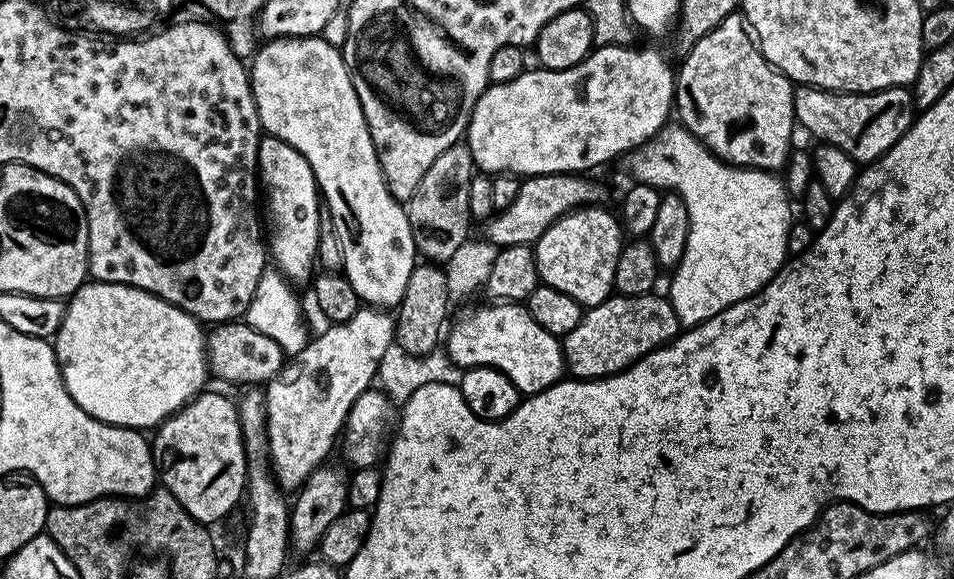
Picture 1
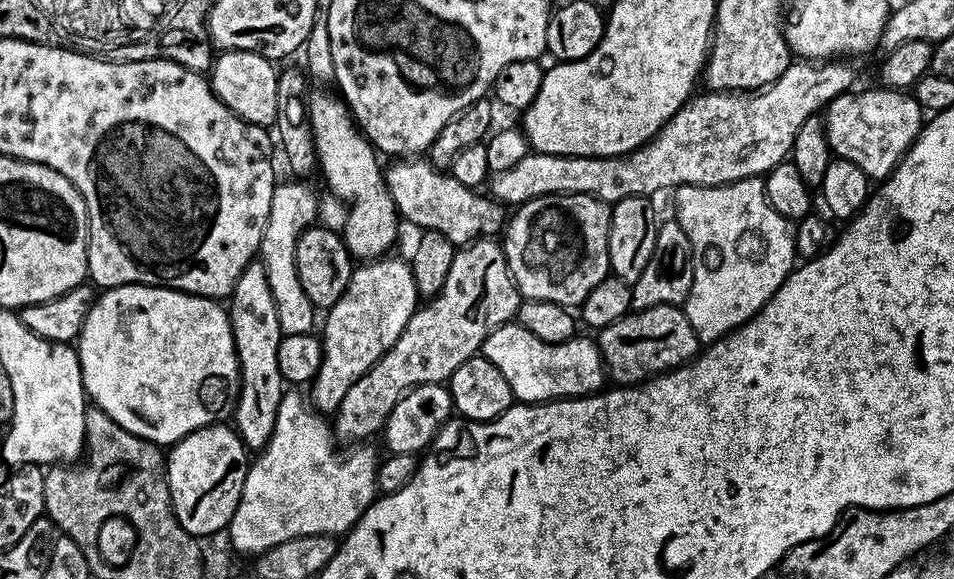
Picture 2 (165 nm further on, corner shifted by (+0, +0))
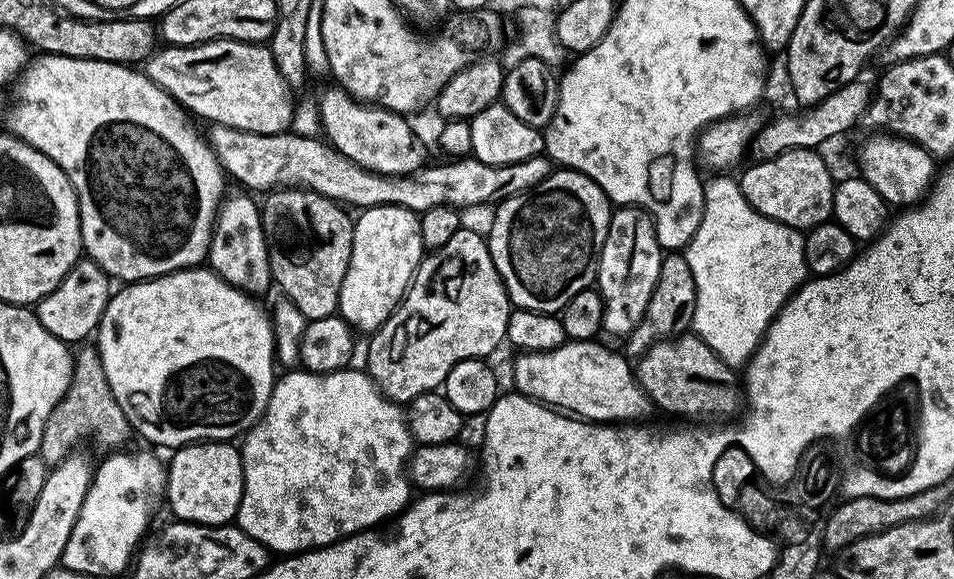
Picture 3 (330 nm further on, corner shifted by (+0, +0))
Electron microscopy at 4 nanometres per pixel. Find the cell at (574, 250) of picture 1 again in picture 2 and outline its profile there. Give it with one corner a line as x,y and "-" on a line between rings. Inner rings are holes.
554,194
526,201
502,229
502,247
510,274
525,300
578,306
610,275
609,205
586,194

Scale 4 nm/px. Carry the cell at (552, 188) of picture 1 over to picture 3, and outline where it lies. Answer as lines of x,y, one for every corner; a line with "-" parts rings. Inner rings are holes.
331,87
320,98
320,124
328,134
327,143
350,158
350,162
378,174
405,176
425,167
429,159
428,148
401,113
365,104
363,100
355,100
343,88

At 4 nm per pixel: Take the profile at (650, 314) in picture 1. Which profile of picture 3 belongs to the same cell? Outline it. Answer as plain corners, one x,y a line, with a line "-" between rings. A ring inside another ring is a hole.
681,334
658,342
635,361
634,371
636,381
659,411
661,408
672,416
684,416
680,418
688,422
704,422
707,416
712,422
731,421
746,400
737,369
726,364
695,334

